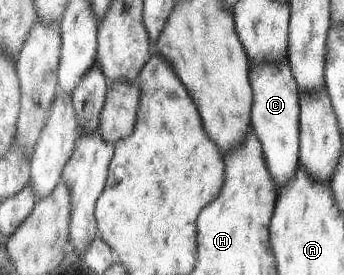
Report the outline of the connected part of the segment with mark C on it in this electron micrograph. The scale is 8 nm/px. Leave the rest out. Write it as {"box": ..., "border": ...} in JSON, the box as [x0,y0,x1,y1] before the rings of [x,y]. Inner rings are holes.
{"box":[251,56,299,189],"border":[[[288,56],[279,63],[261,63],[251,69],[253,87],[253,115],[251,125],[264,147],[264,155],[269,170],[276,178],[277,185],[283,189],[292,180],[299,168],[299,93],[297,81],[289,65]]]}

